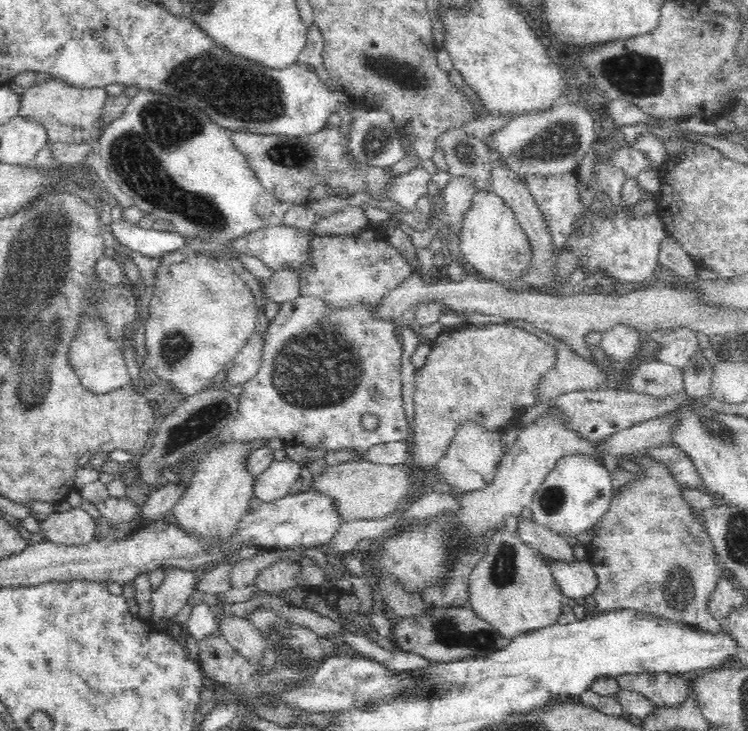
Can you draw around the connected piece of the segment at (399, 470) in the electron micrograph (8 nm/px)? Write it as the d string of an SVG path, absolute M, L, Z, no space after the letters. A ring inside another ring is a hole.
M350 460L328 467L319 477L314 478L310 490L316 490L321 494L334 498L342 522L348 522L351 520L376 520L392 514L398 508L398 505L409 496L409 493L415 490L416 486L417 477L414 475L409 463L389 465L376 464L366 460Z

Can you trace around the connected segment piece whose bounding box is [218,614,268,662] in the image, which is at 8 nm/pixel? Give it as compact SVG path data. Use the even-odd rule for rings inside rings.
M224 616L219 621L219 634L221 634L232 648L235 648L246 660L262 660L266 643L268 642L260 631L248 629L243 618Z

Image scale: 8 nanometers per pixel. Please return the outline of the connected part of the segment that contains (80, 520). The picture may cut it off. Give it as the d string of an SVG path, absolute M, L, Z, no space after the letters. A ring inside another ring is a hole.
M59 506L39 522L41 539L54 544L82 546L92 542L96 521L88 512L77 508Z

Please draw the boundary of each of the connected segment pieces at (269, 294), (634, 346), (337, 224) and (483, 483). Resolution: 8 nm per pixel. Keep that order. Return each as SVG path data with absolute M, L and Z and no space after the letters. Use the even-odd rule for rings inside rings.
M290 268L274 271L271 279L263 286L263 300L269 298L272 302L282 304L298 298L301 295L300 279L300 275Z
M618 324L602 332L598 345L604 350L610 362L630 361L640 348L642 337L643 335L635 328Z
M350 205L341 211L335 209L333 214L320 219L310 230L320 235L352 236L358 234L368 224L369 220L362 207Z
M474 423L462 424L457 436L450 442L446 454L442 456L436 468L444 477L450 487L456 487L462 491L480 491L493 484L498 464L506 454L501 447L499 438L506 434L510 427L498 431L488 431Z

